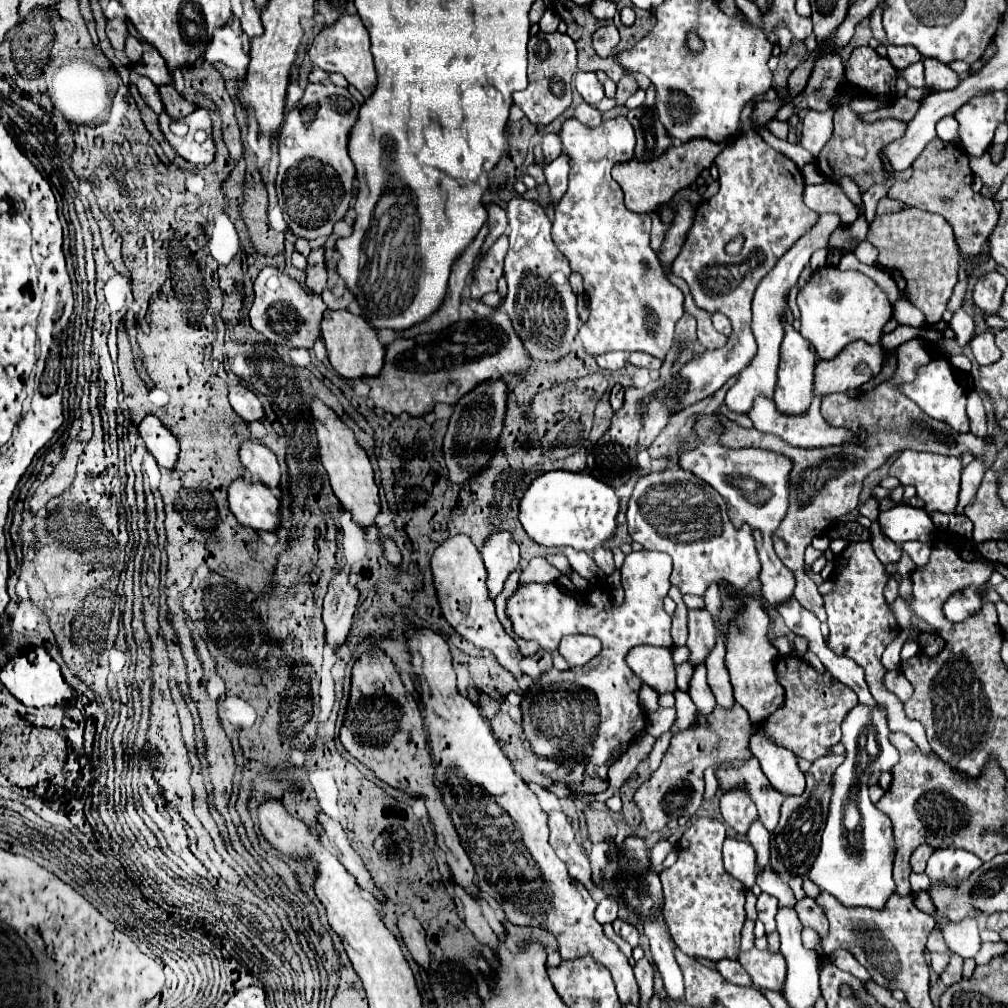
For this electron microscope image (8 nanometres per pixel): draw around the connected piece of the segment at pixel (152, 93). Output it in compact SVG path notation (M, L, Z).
M139 77L139 79L135 81L135 85L139 87L139 93L141 93L141 97L145 99L145 103L147 103L157 115L161 115L161 113L165 111L165 105L163 105L163 99L161 99L161 95L159 95L159 87L157 87L149 77Z

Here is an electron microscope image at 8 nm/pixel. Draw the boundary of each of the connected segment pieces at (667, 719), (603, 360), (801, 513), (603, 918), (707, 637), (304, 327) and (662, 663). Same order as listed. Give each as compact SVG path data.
M675 707L671 709L657 709L653 715L649 715L649 725L647 725L647 733L653 737L659 737L661 733L669 731L671 725L675 723Z
M613 351L613 353L605 353L605 355L597 357L597 365L603 371L619 371L625 367L625 363L627 363L627 357L623 351Z
M911 339L903 343L897 351L897 375L895 379L881 383L877 389L869 393L859 393L857 397L849 397L845 393L835 393L829 395L821 401L821 415L823 419L833 425L833 427L843 427L859 435L859 429L863 427L867 431L867 441L863 443L851 443L851 445L831 445L825 449L799 449L783 441L781 437L767 435L753 429L743 429L737 423L731 423L725 417L721 419L721 425L725 429L721 437L721 445L729 447L763 447L769 451L789 451L789 459L795 461L795 501L789 501L789 517L783 517L779 527L773 533L773 545L775 553L779 559L797 573L797 589L795 597L797 601L811 611L817 619L825 619L825 609L823 609L823 597L817 591L817 585L805 575L803 567L803 553L811 539L815 535L821 535L823 531L829 529L833 521L839 517L851 513L857 503L859 503L859 493L863 489L863 481L869 473L879 469L883 463L889 461L893 453L901 453L905 449L915 449L915 451L933 451L941 455L951 455L951 457L961 457L963 451L971 449L977 457L985 457L985 467L989 469L993 463L993 457L997 453L997 447L985 447L985 441L975 435L961 435L953 431L947 423L937 421L929 415L925 415L913 401L905 399L905 395L897 393L897 385L905 381L913 381L917 375L917 369L921 365L931 363L933 357L929 353L929 345L925 339Z
M603 899L603 901L597 905L595 919L597 919L599 923L611 923L613 919L617 919L617 901L613 901L613 899Z
M689 611L689 639L687 639L687 649L689 649L689 663L693 667L705 663L709 653L715 647L715 637L717 631L713 627L713 619L709 611Z
M265 267L255 281L255 301L249 311L249 319L255 331L265 335L271 343L285 347L305 347L311 349L315 341L321 337L321 319L327 309L321 295L307 291L303 283L277 267Z
M651 645L633 647L629 651L627 665L631 665L631 669L641 677L641 681L647 683L647 685L651 685L657 693L673 693L677 689L677 683L675 683L675 665L673 665L669 648Z

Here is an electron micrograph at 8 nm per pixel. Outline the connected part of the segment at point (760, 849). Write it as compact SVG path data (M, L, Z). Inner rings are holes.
M759 819L753 821L753 825L747 831L747 839L753 845L757 853L757 867L765 867L769 863L769 831L763 827Z

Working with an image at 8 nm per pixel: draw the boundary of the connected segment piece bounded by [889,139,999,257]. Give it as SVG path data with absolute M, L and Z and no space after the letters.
M933 139L927 145L927 149L915 159L913 177L907 181L897 181L889 189L889 197L905 201L911 207L921 207L925 211L943 215L957 231L957 243L961 253L965 257L973 257L981 253L981 245L995 229L999 215L993 207L993 201L981 197L979 193L973 193L971 183L973 183L973 173L969 169L969 157L957 145Z

